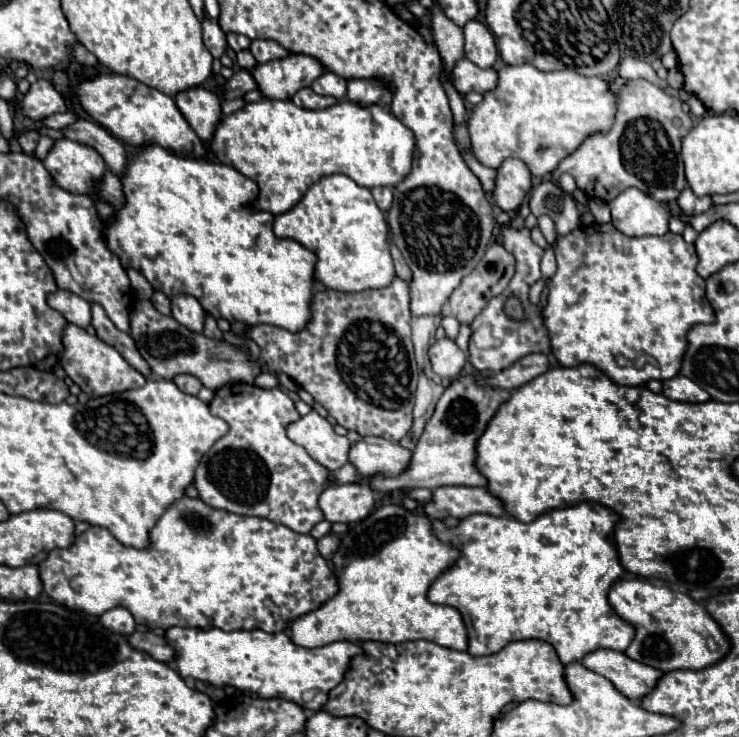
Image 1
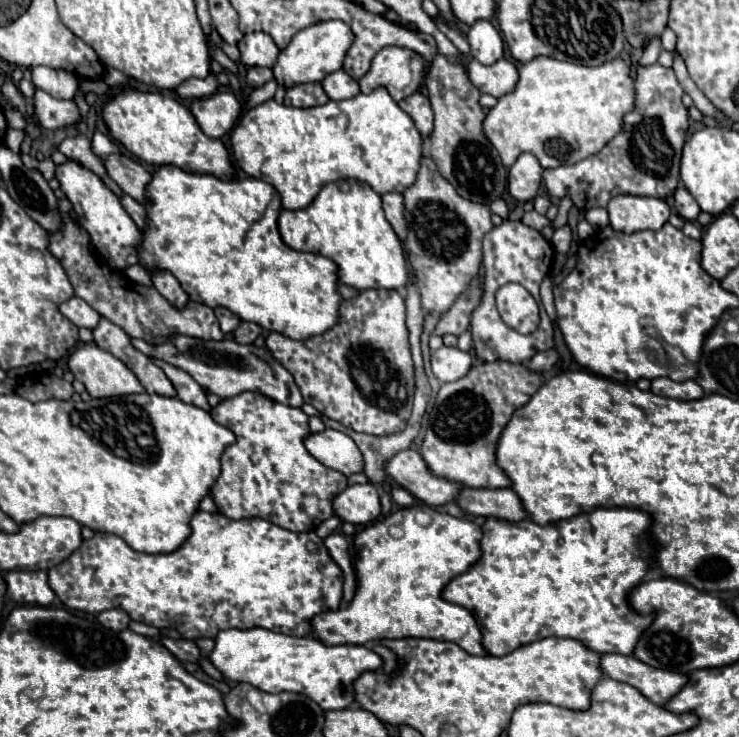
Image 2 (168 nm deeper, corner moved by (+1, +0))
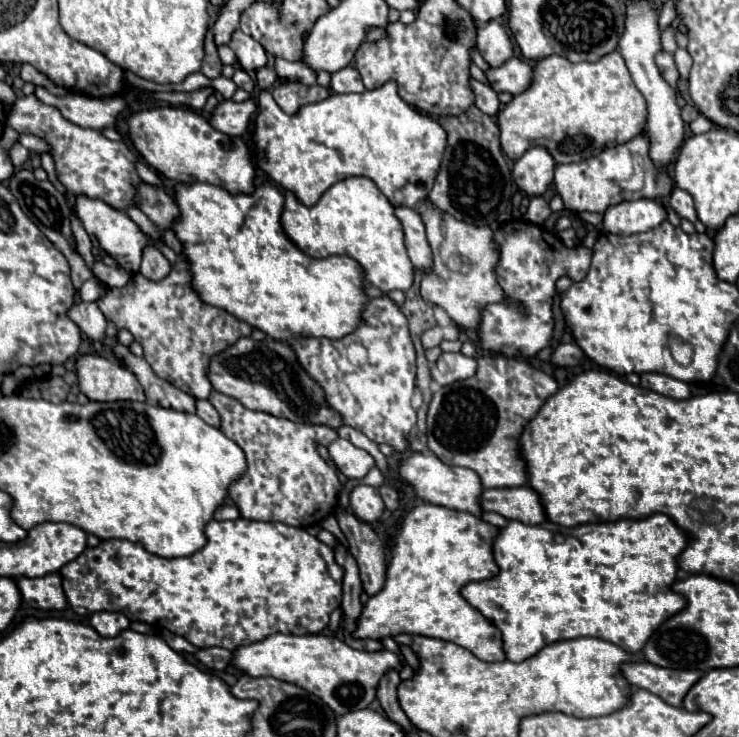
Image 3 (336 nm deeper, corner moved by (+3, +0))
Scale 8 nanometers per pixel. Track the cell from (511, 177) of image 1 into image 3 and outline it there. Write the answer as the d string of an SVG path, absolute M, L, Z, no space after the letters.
M529 148L515 164L513 178L527 196L541 196L553 182L555 162L545 148Z

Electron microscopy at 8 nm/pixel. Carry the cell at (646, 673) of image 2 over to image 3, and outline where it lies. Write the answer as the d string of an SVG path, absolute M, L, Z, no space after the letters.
M625 662L621 672L631 686L649 690L671 706L681 706L687 690L703 676L701 670L671 670L651 662Z

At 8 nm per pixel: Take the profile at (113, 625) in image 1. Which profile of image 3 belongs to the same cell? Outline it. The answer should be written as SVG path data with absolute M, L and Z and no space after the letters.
M95 612L89 622L101 636L117 636L121 630L129 628L129 620L121 612Z

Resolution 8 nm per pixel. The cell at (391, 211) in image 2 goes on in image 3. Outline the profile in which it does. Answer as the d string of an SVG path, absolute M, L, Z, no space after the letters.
M395 206L395 216L399 218L403 232L405 232L405 248L409 252L409 258L417 270L429 270L431 268L431 248L425 240L425 228L421 222L421 216L413 208Z

